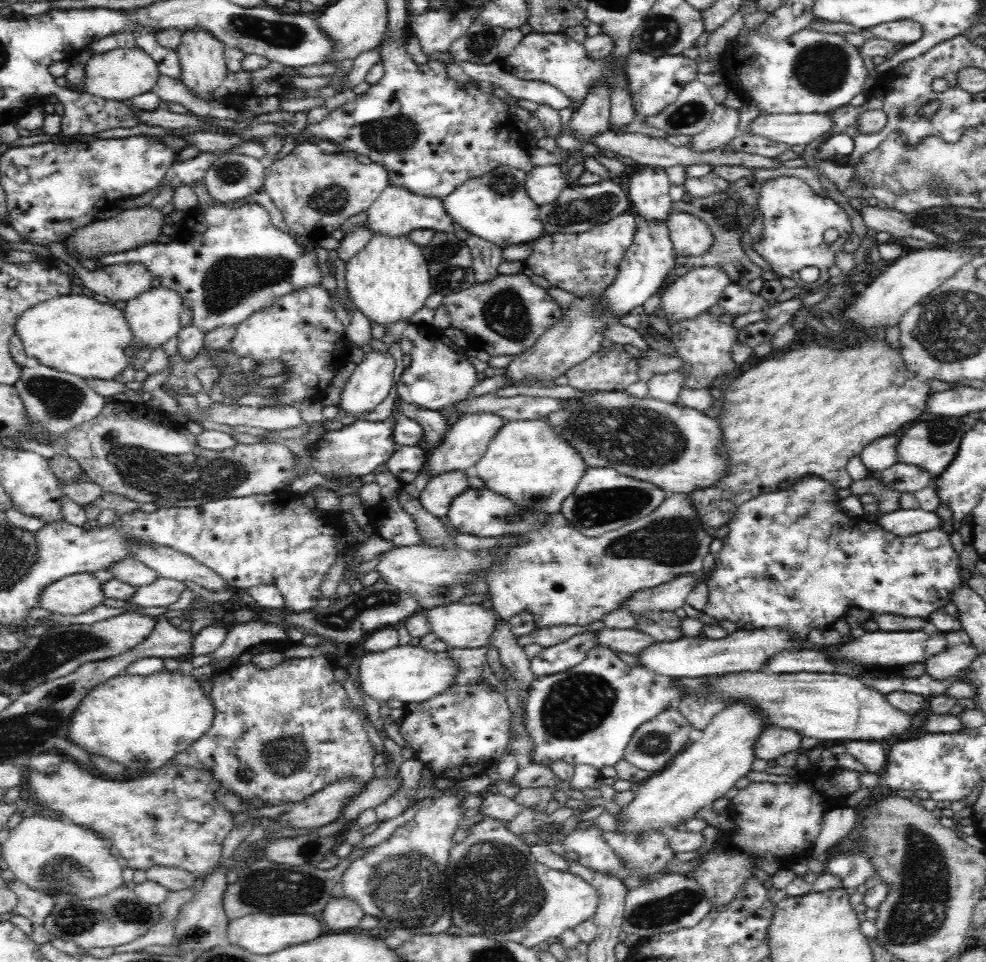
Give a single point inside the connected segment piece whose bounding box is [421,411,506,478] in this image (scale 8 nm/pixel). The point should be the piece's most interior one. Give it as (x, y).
(464, 444)

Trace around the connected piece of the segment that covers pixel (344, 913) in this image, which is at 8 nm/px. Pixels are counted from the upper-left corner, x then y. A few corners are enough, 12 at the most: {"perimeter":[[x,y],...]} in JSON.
{"perimeter":[[346,897],[330,898],[322,910],[334,932],[360,926],[365,912]]}

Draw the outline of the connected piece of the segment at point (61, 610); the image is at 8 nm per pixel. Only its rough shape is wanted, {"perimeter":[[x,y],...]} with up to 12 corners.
{"perimeter":[[90,573],[65,576],[48,586],[40,606],[78,616],[105,598]]}

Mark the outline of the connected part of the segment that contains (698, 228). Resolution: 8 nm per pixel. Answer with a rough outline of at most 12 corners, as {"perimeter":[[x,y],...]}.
{"perimeter":[[674,210],[666,220],[674,251],[700,256],[712,250],[708,225]]}

